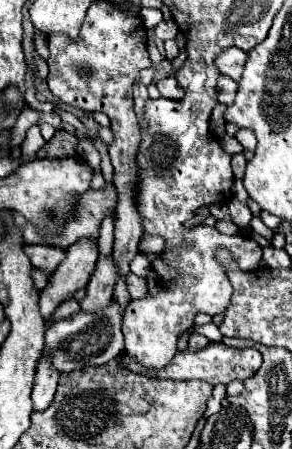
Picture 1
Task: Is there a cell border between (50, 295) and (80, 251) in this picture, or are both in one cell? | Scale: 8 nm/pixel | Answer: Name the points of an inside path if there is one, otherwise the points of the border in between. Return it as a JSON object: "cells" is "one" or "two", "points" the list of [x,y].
{"cells":"one","points":[[64,272]]}

